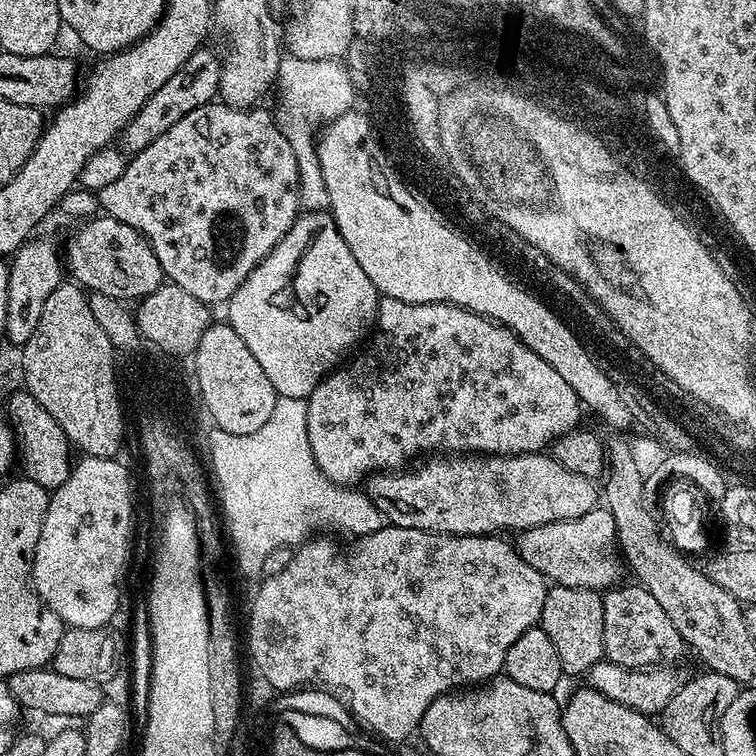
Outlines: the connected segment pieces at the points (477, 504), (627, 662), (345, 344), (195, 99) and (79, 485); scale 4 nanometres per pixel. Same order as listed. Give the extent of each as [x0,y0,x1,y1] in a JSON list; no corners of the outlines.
[[366,452,598,536],[603,582,686,668],[226,210,381,400],[122,46,222,154],[32,455,132,628]]

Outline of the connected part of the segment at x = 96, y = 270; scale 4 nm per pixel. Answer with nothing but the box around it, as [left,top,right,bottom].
[62,215,166,302]

